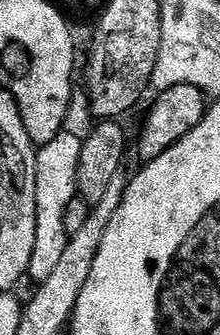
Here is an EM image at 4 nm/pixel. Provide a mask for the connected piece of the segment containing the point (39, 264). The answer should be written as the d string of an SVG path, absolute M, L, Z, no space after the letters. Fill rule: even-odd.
M72 129L61 131L47 145L37 147L37 160L35 161L35 249L31 249L31 265L29 266L28 278L34 284L47 281L51 277L51 272L57 268L62 254L67 250L69 244L69 234L63 225L63 213L67 213L67 205L78 198L77 178L79 177L79 153L81 152L80 134L76 135Z

